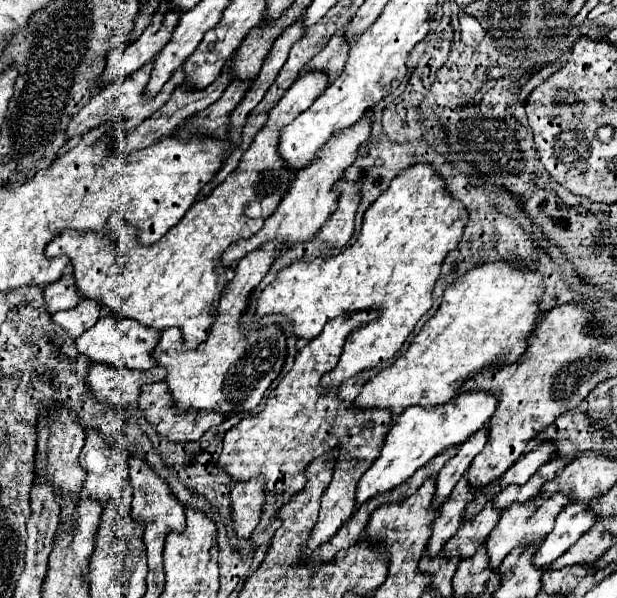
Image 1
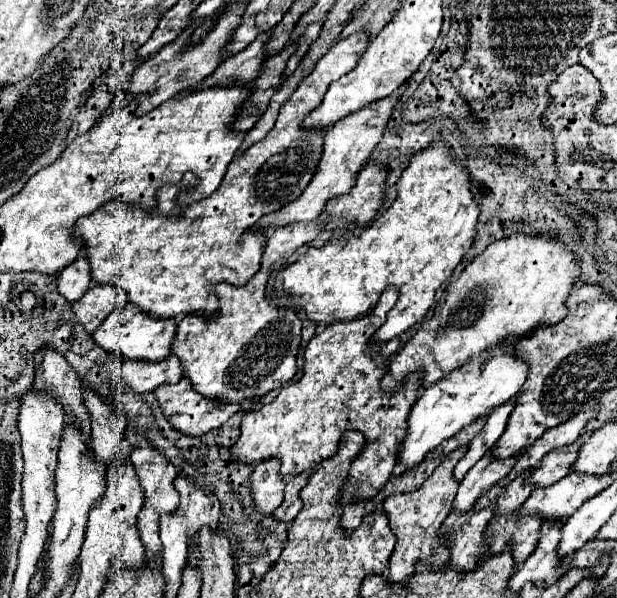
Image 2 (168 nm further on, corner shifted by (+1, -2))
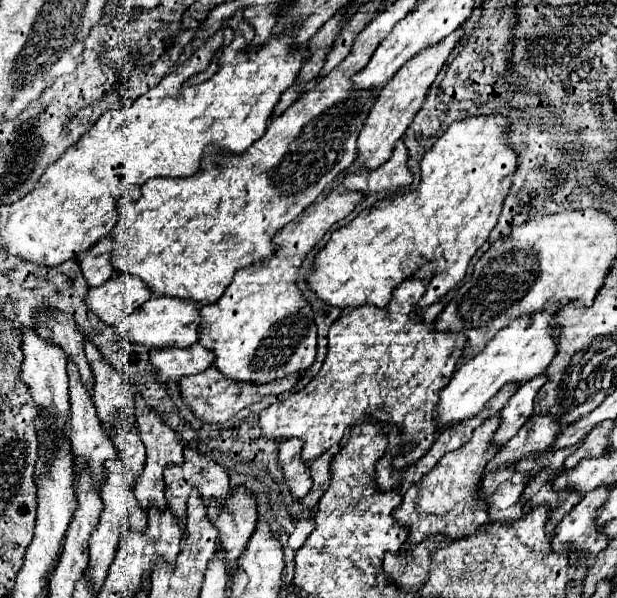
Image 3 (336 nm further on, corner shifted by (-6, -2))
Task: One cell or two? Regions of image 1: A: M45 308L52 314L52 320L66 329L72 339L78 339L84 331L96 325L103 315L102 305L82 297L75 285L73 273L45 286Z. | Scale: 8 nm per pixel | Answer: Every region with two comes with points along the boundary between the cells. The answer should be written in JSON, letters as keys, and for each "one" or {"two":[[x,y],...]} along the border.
{"A":{"two":[[81,296],[72,308],[59,310],[52,314]]}}

